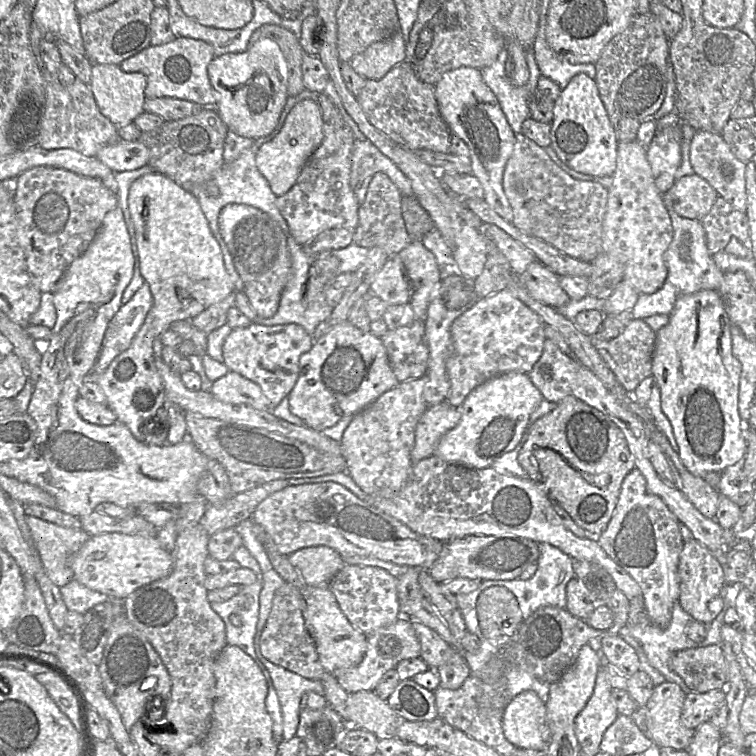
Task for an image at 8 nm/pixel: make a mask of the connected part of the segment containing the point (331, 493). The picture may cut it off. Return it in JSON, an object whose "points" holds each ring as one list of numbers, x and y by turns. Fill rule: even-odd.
{"points":[[332,482,289,485,262,500,251,516,272,538,277,550,290,555,302,548,328,546,341,557,365,556,394,564,428,569,444,543,412,531,393,516,363,501,343,485]]}

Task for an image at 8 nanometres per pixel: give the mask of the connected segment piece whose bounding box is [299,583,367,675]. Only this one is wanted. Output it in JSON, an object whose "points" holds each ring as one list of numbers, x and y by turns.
{"points":[[302,583,299,592,303,601,305,627,315,641,320,662,326,672,349,669,358,665,367,650,367,636,356,629,339,607,329,586,310,586]]}

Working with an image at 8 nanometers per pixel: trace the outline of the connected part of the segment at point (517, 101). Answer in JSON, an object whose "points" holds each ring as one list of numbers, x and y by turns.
{"points":[[530,46,526,52,526,61,531,77,523,86,514,85,505,73,507,56,504,49,493,64,480,69,480,72,483,81,495,94,509,125,517,134,521,132,523,122,530,117,529,96,536,89,537,81,542,75]]}

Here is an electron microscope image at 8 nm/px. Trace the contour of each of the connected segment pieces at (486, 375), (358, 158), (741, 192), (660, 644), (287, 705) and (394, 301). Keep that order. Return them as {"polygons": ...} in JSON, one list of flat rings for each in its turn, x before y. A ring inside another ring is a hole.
{"polygons":[[[508,288,479,298,451,326,451,354,446,361,450,382,447,403,460,409,468,395,486,381,509,372,528,374,542,355,544,329,540,317]],[[354,140,351,156,350,187,359,206,364,202,374,174,385,174,402,195,412,196,411,182,401,170,370,141]],[[681,124,681,127,684,139,688,144,689,161,694,170,694,174,705,179,720,197,731,203,738,210,746,213,746,163,735,157,720,134,695,130,687,124]],[[726,586,722,587,719,595,725,600,725,607,721,613,715,617,707,627,707,635,700,643,691,641,685,634,685,628,692,620,691,615,683,610,678,602,675,602,671,610,671,619,665,629,660,629,653,625,647,618,645,611,642,620,636,625,627,625,620,632,621,638,630,645,637,653,639,659,639,670,646,672,652,680,653,685,659,686,665,682,673,682,678,686,686,686,683,680,671,669,671,656,680,650,689,648,705,647,710,645,720,645,721,640,721,627,724,624,724,614,728,607,733,606,733,595,739,586]],[[258,654,261,660,256,662,268,671,273,687,278,695,283,721,282,739,290,740,296,735,299,724,301,700,304,694,315,692,322,694,323,685,320,680,309,680,295,672,287,670,265,659]],[[397,256,388,257,374,277,369,293,385,301,388,305,408,304,409,287]]]}

